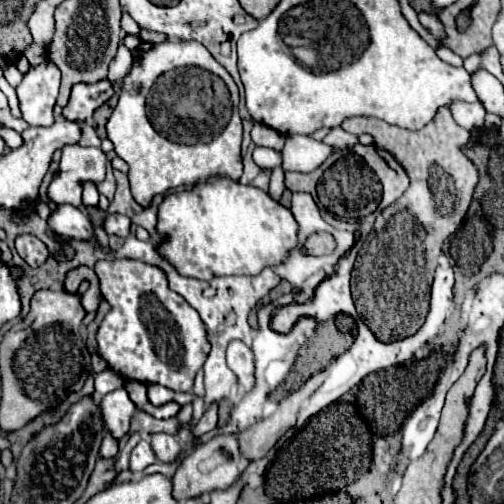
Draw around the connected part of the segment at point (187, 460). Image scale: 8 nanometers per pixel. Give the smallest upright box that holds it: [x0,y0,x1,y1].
[172,435,244,501]

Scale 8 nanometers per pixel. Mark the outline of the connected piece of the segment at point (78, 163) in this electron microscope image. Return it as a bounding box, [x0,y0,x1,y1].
[48,145,106,207]

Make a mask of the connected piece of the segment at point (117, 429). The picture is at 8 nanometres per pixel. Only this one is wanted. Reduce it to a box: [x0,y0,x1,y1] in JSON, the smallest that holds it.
[100,387,136,441]

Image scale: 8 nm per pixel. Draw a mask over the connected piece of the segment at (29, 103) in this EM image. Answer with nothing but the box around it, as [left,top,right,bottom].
[16,61,60,127]

